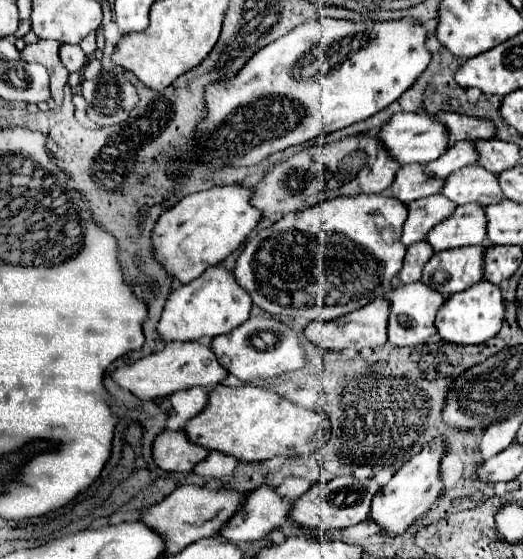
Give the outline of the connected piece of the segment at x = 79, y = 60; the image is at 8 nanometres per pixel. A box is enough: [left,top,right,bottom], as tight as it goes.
[60,45,86,73]

